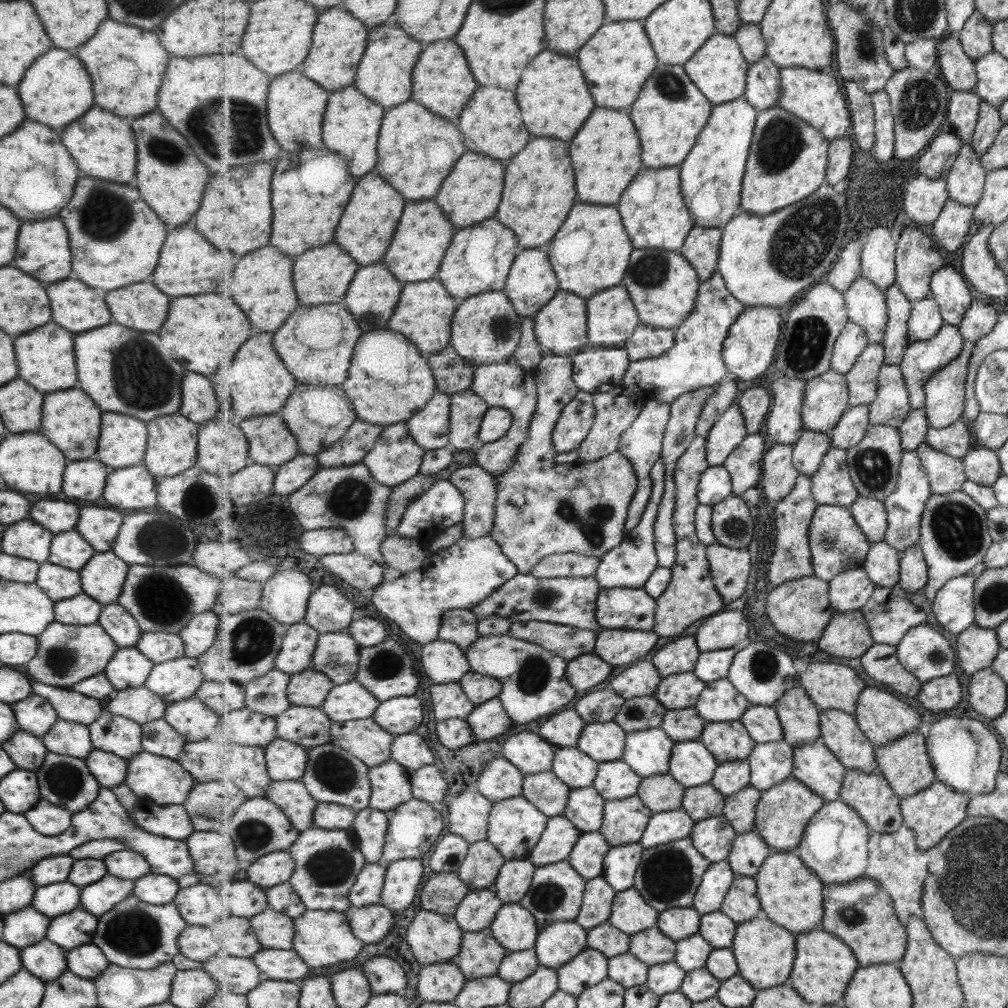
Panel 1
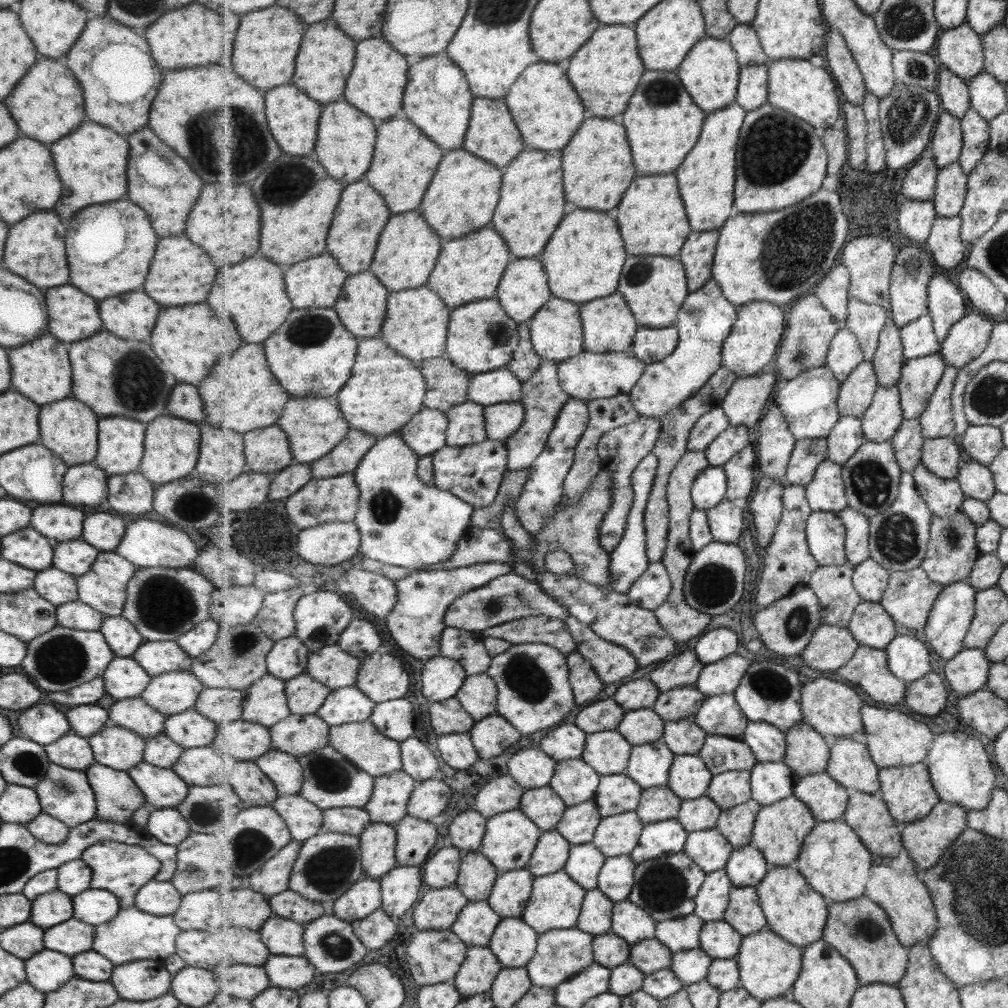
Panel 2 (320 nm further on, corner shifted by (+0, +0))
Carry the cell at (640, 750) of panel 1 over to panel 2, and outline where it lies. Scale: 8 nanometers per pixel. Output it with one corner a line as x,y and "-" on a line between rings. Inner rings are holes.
664,739
654,743
634,745
625,774
644,789
668,785
670,768
676,754

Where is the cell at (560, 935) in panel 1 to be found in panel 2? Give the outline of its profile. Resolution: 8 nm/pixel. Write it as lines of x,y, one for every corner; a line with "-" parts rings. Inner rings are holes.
578,926
573,928
553,929
538,938
538,950
530,960
528,971
534,985
557,988
562,982
578,975
595,963
594,935
583,932

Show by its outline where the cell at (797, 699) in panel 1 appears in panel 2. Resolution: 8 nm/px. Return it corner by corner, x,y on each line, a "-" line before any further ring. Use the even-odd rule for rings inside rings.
803,721
786,733
786,739
788,747
784,763
793,769
795,780
827,770
832,749
816,728

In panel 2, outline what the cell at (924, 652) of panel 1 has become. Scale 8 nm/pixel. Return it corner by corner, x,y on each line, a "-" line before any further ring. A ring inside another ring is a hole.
911,634
896,636
886,651
891,672
907,684
931,672
931,650

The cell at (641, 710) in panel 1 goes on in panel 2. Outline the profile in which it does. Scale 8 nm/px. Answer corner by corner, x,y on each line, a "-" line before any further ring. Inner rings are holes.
651,708
626,711
618,731
632,745
649,744
662,740
666,721

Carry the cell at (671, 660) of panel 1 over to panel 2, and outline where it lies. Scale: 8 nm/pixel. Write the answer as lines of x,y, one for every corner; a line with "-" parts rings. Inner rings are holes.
687,649
658,664
649,676
662,693
667,693
675,688
696,687
705,667
704,662
699,660
698,653
694,649

